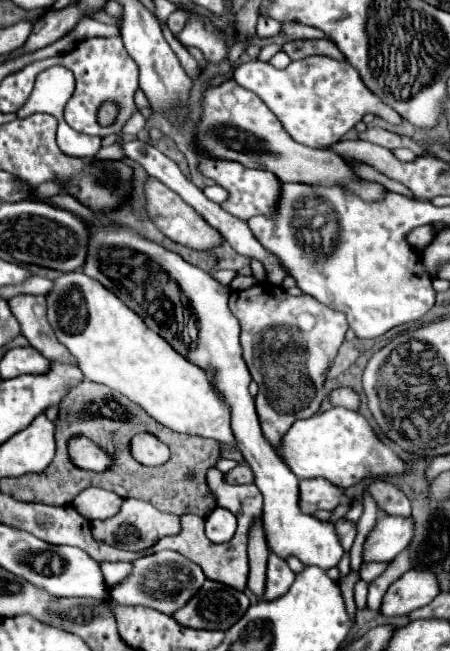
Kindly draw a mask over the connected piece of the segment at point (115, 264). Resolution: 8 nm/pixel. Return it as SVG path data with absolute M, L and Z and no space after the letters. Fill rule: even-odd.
M68 193L56 195L52 205L74 213L88 225L88 257L82 265L82 271L120 297L124 305L138 313L150 329L160 333L184 357L214 373L214 385L224 399L228 399L232 409L232 431L236 445L240 447L246 463L252 467L256 475L256 487L264 497L262 525L268 549L282 559L298 557L304 565L316 565L320 569L336 567L344 555L344 549L340 547L334 525L328 521L318 521L300 511L299 479L272 449L260 429L254 399L248 393L252 377L242 359L238 339L240 325L228 309L228 297L232 293L230 285L218 283L208 273L188 265L182 257L142 237L132 227L98 219L90 207L82 205Z

